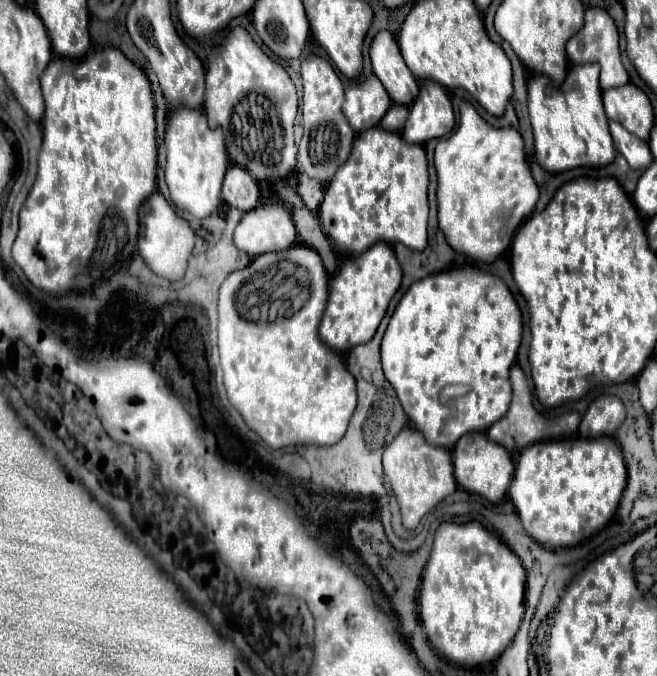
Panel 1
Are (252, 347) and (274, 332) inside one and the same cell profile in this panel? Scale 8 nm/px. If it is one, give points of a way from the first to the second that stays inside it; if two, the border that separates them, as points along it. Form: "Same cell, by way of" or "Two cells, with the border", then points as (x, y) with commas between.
Same cell, by way of (264, 344)

